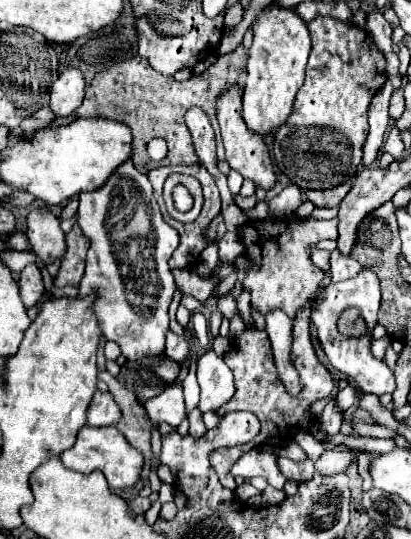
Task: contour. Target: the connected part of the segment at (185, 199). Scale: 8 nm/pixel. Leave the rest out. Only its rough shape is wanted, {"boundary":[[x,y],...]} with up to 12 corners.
{"boundary":[[175,186],[173,202],[179,212],[193,208],[193,196],[185,186]]}

